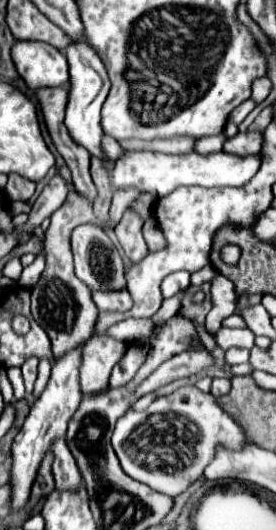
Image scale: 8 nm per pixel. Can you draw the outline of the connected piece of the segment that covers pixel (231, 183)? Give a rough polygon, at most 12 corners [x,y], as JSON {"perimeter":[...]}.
{"perimeter":[[126,151],[114,189],[162,199],[178,187],[242,187],[260,155]]}

